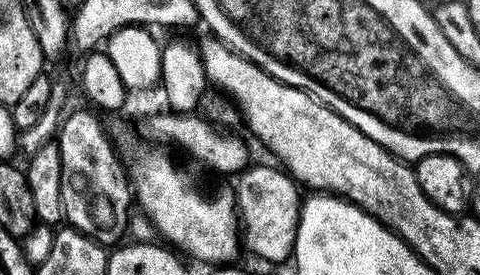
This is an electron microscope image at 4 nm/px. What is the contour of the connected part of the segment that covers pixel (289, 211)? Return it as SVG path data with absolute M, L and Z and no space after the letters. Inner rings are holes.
M277 165L253 166L241 171L236 178L236 205L245 249L247 246L262 258L282 258L285 254L287 257L294 248L298 217L302 211L303 199L298 198L299 183Z

